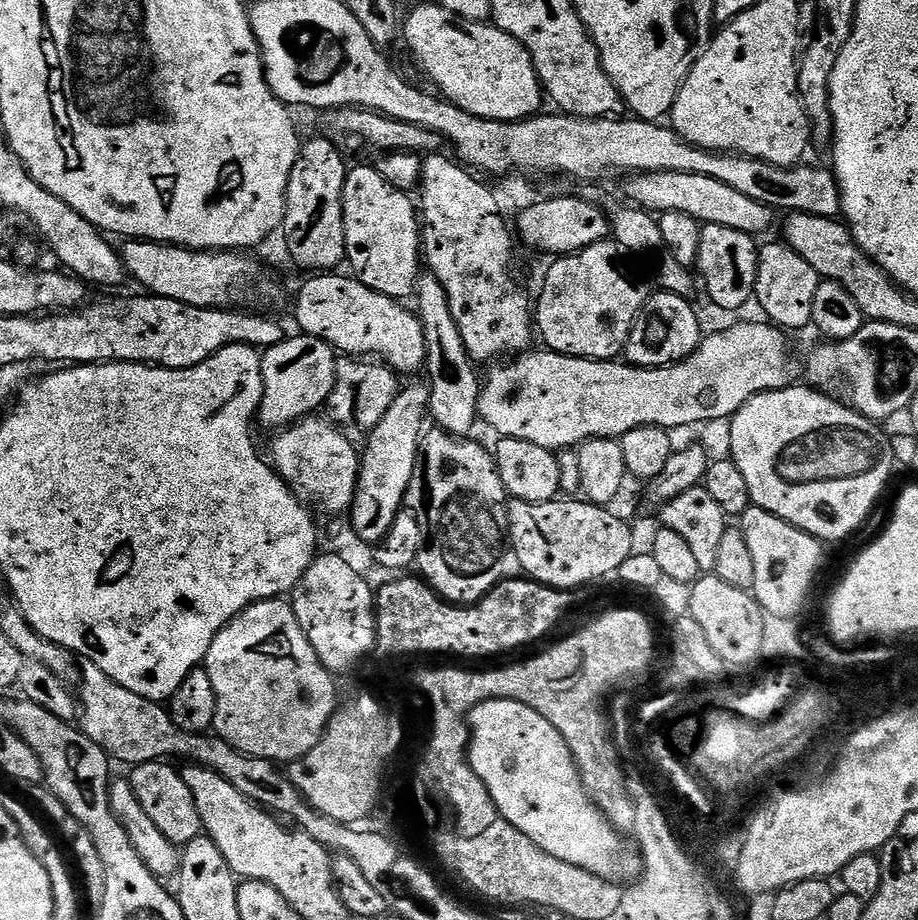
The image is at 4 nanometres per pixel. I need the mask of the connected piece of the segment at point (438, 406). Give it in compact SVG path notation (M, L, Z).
M425 271L416 283L415 300L414 308L426 338L426 380L432 386L428 407L431 419L451 436L471 437L472 427L478 424L480 414L482 380L476 377L477 365L466 350L466 342L462 342L462 334L458 334L454 314L450 314L450 298L446 298L446 289L442 282L438 282L436 275Z

